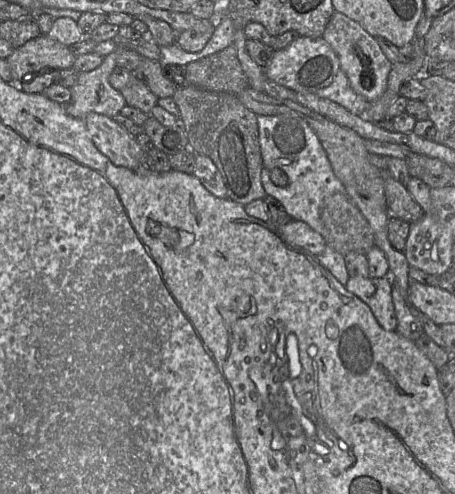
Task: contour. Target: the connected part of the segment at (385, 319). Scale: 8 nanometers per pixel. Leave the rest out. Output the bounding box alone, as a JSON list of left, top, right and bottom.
[345,277,397,331]

